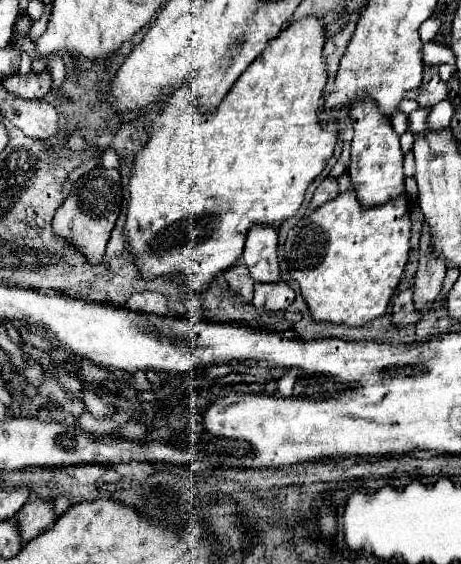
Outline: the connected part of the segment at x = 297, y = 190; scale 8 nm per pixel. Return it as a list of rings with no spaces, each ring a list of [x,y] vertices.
[[[307,16],[307,18],[287,26],[279,34],[279,38],[273,38],[267,44],[267,50],[263,50],[263,54],[259,58],[255,58],[255,62],[243,72],[243,78],[239,78],[239,82],[235,82],[231,94],[227,94],[227,98],[223,98],[223,102],[211,114],[201,114],[199,106],[195,106],[195,102],[191,102],[191,94],[187,94],[187,90],[175,92],[175,98],[171,98],[171,106],[167,106],[167,110],[163,110],[155,118],[151,138],[147,142],[147,146],[135,156],[135,162],[133,162],[133,168],[131,168],[131,178],[129,178],[129,196],[131,198],[129,198],[129,204],[127,204],[127,220],[125,220],[123,236],[125,236],[125,244],[127,244],[129,254],[135,258],[135,268],[137,268],[141,278],[181,276],[183,288],[187,292],[205,292],[217,274],[229,270],[231,266],[235,266],[235,262],[239,262],[239,258],[243,254],[245,236],[247,236],[247,232],[253,224],[281,226],[285,220],[289,220],[299,210],[307,186],[327,166],[327,160],[331,158],[333,148],[335,148],[335,140],[337,140],[335,120],[329,122],[327,126],[321,126],[321,120],[317,116],[321,96],[323,96],[323,90],[325,90],[325,82],[327,82],[325,62],[323,62],[323,56],[321,56],[323,42],[325,42],[323,26],[315,16]]]

